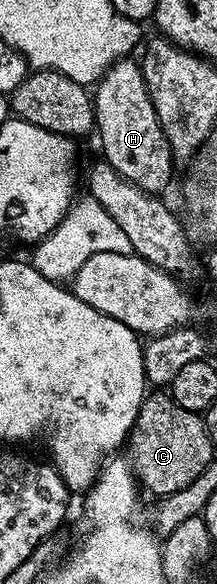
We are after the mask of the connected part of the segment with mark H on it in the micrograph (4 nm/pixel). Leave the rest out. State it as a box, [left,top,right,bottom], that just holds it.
[94,60,174,195]

